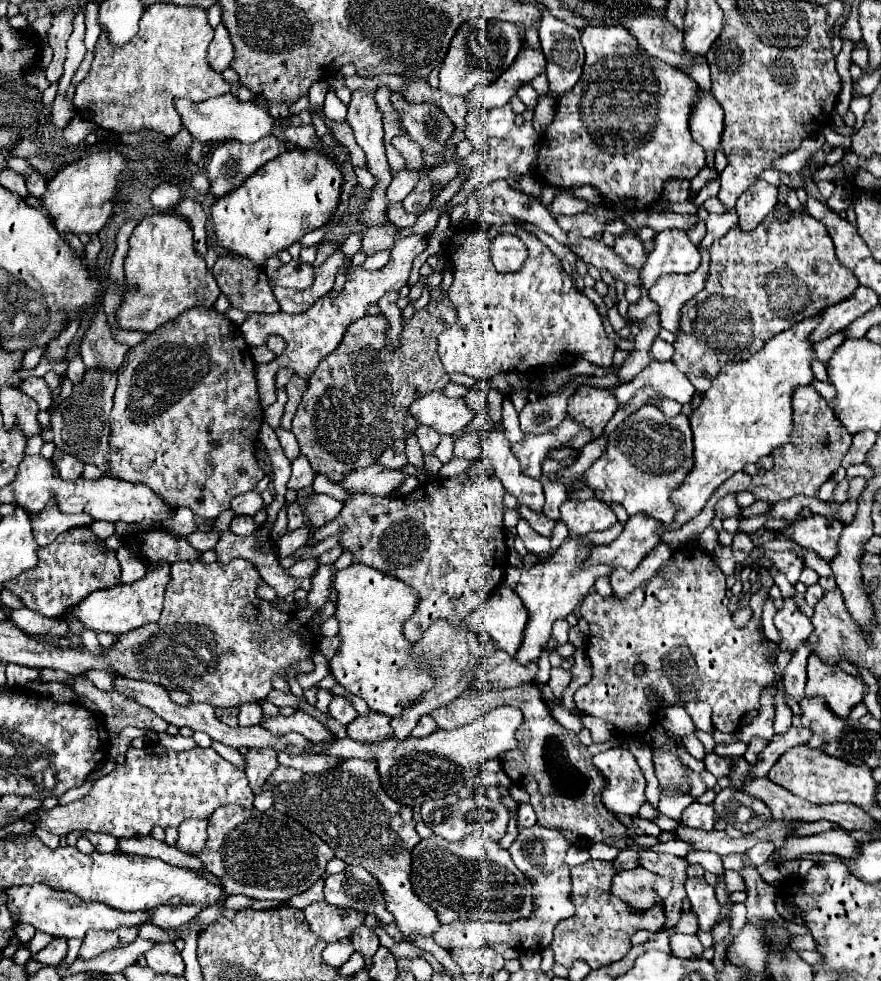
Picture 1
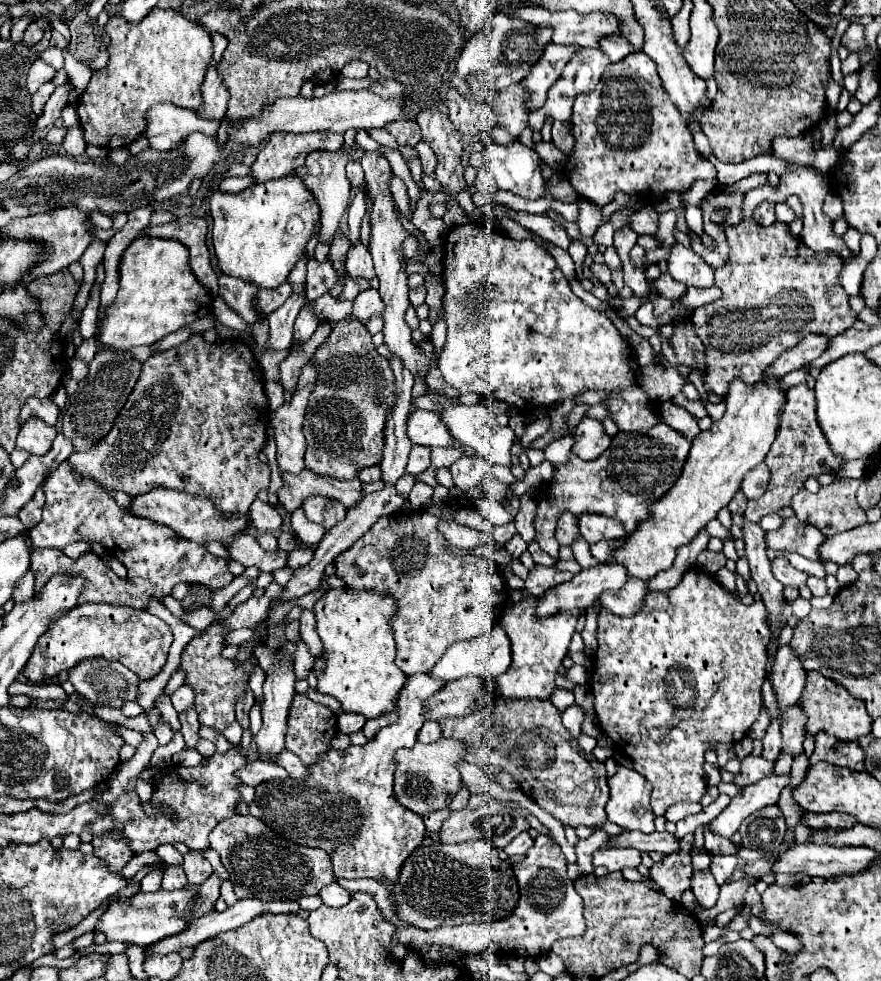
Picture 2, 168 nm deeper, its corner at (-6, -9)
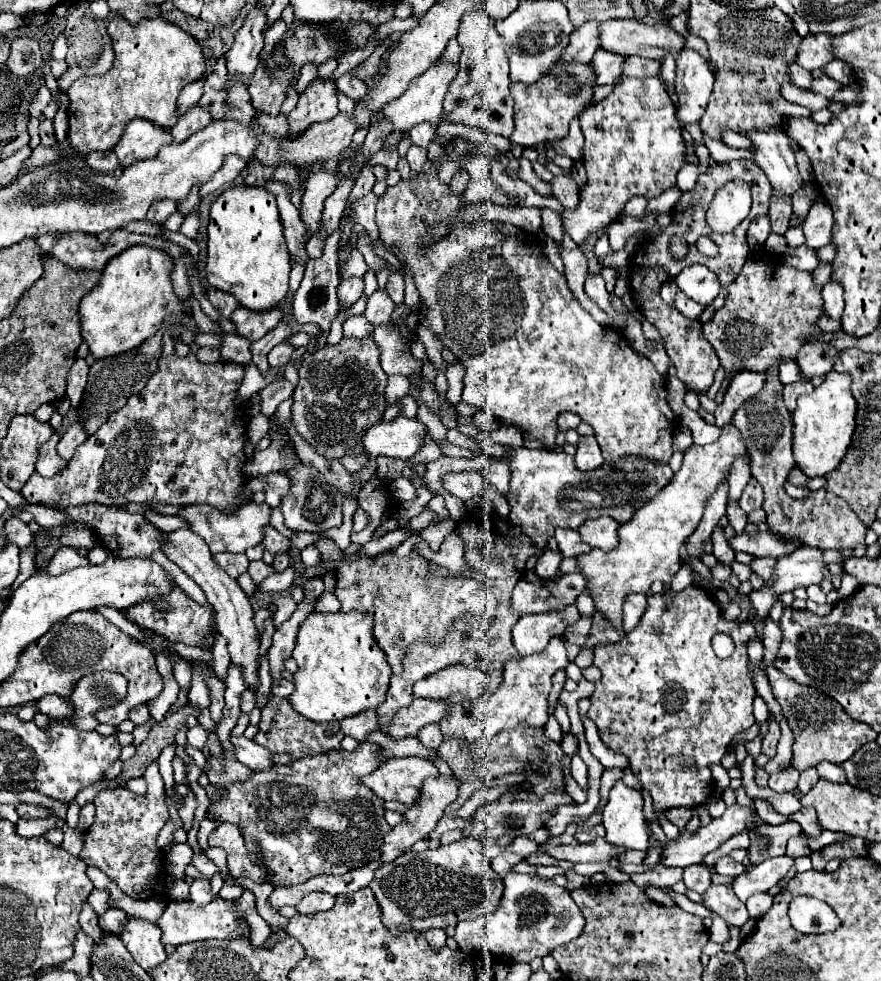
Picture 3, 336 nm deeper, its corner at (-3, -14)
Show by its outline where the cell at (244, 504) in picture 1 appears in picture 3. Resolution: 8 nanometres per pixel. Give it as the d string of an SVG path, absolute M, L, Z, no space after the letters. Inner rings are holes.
M267 526L263 542L265 542L265 546L267 546L267 550L269 550L271 554L283 554L283 552L289 552L289 548L291 548L289 540L287 540L285 536L281 536L281 534L279 534L275 528L271 528L271 526Z

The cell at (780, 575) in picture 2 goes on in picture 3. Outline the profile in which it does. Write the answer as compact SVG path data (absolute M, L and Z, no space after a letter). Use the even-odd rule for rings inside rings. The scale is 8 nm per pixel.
M755 558L751 564L749 564L749 568L757 574L757 576L761 576L763 580L767 580L767 578L771 578L771 574L773 574L773 568L775 568L775 558Z

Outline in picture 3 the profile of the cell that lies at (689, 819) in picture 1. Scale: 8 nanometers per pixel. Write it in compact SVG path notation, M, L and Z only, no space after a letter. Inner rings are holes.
M723 856L723 858L717 862L715 872L717 872L717 874L721 874L721 876L735 878L735 876L739 876L739 874L743 874L743 872L745 872L745 866L743 866L743 864L739 864L739 862L735 862L731 856Z

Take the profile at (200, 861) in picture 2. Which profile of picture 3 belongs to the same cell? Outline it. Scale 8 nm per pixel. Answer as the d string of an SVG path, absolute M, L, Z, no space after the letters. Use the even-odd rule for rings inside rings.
M195 880L191 884L191 900L197 906L205 906L207 902L213 902L217 896L211 892L211 886L207 880Z

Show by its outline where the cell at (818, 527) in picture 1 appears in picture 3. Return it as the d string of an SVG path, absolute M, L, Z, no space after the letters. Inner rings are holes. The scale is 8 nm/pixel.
M757 532L757 534L741 534L729 540L729 546L735 552L745 552L755 558L771 556L771 558L783 558L791 554L795 548L799 548L799 542L783 542L781 538L775 538L771 532Z

